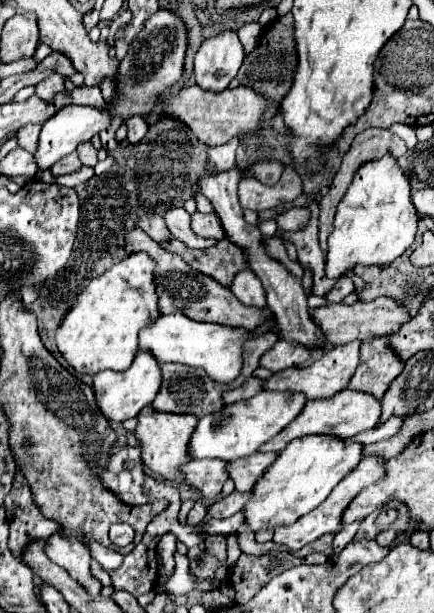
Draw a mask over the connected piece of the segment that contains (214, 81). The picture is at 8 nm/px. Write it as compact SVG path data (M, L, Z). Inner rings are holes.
M222 30L218 36L208 38L194 58L194 74L196 74L198 86L206 88L206 90L214 90L214 92L228 88L228 84L236 76L242 60L244 60L244 46L240 44L238 34L234 30Z

